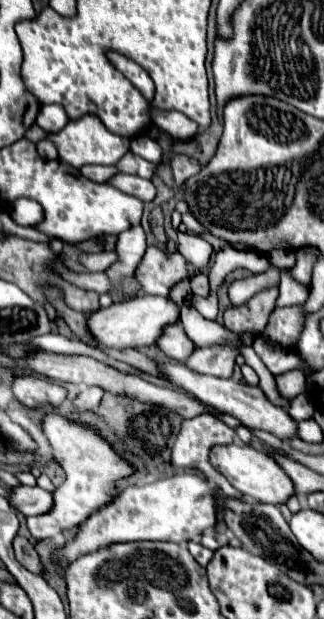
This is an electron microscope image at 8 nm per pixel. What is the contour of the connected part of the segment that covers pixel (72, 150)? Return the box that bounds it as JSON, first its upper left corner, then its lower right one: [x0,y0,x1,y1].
[48,114,132,168]

